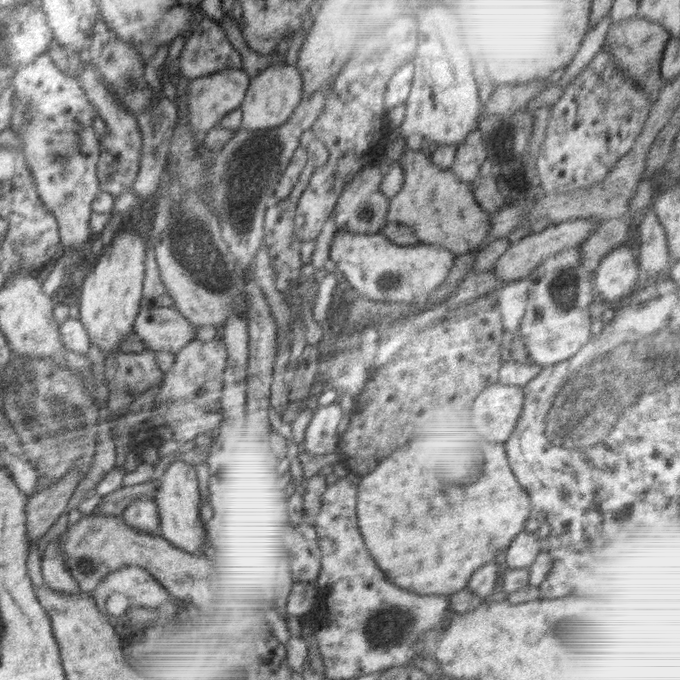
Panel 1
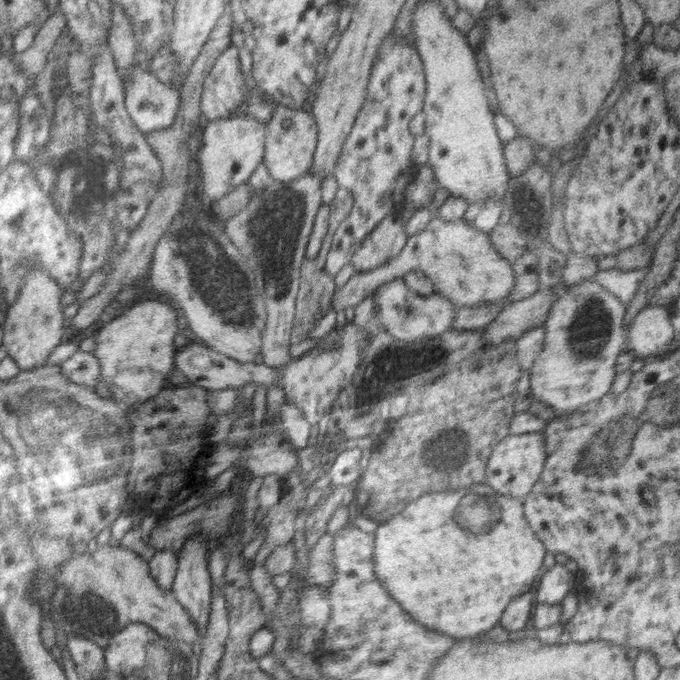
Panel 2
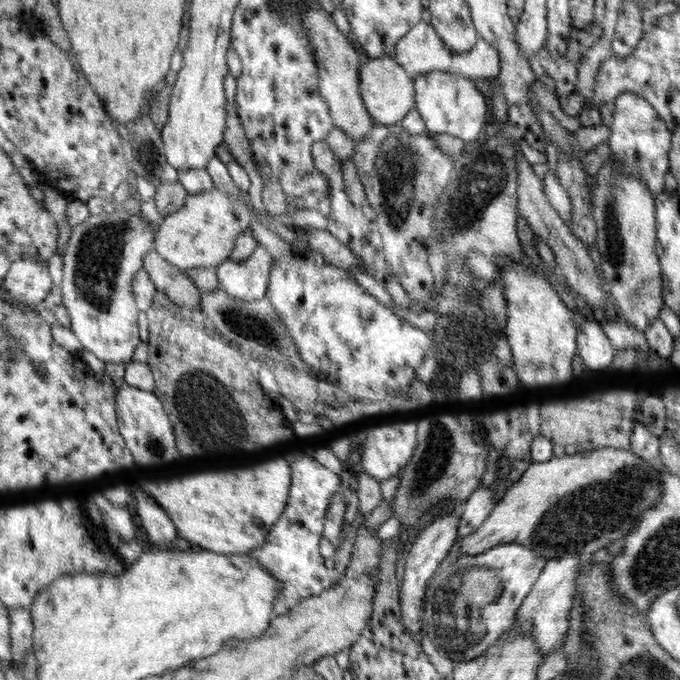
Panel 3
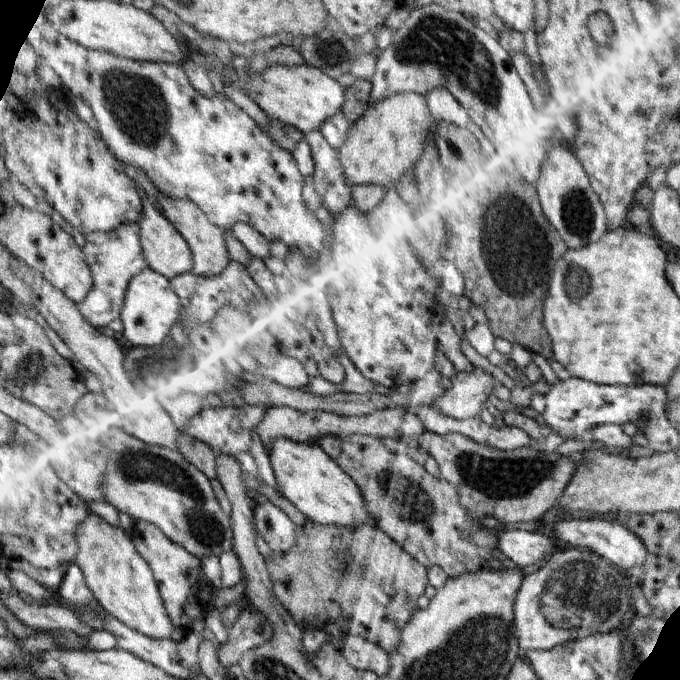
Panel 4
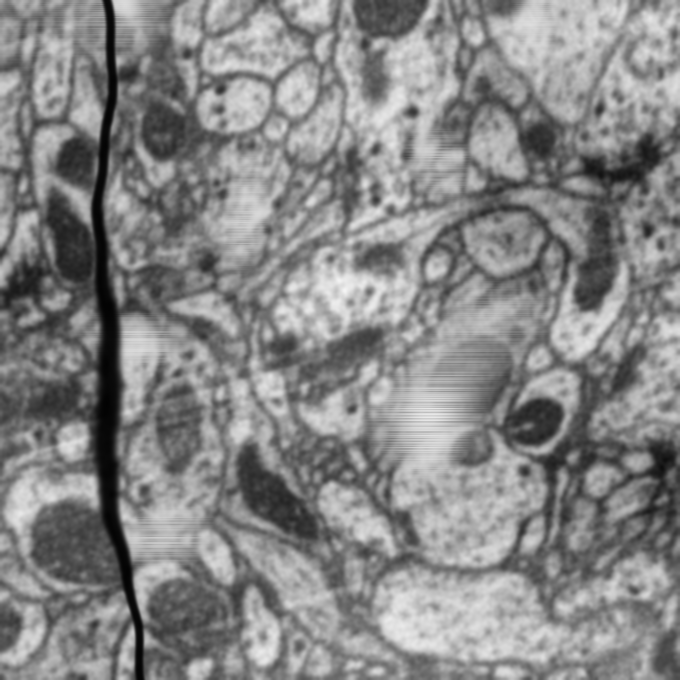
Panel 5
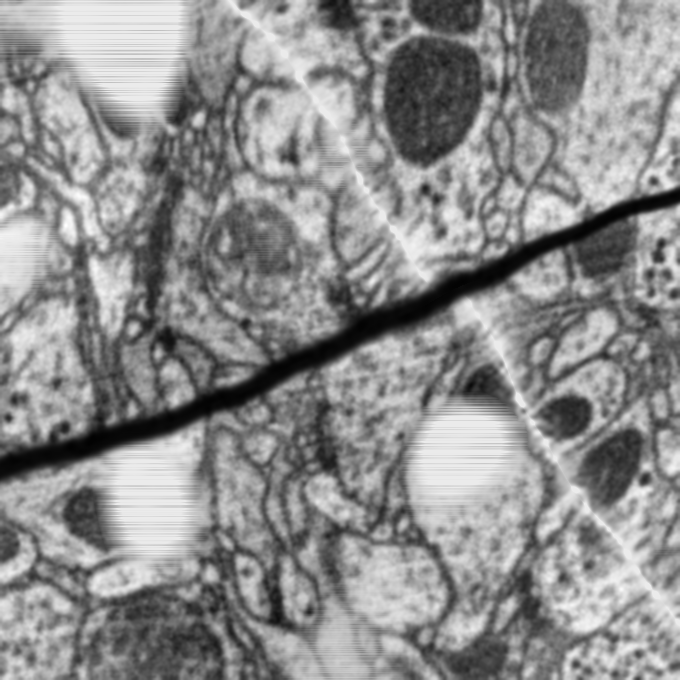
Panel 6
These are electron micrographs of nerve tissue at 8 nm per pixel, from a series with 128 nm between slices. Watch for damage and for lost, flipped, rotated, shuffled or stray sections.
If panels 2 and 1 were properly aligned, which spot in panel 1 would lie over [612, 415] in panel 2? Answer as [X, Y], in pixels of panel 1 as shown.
[591, 373]

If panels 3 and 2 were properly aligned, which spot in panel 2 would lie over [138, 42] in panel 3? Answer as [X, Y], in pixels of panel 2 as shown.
[538, 87]

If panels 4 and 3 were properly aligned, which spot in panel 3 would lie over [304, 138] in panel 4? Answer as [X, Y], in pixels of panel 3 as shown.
[221, 165]

